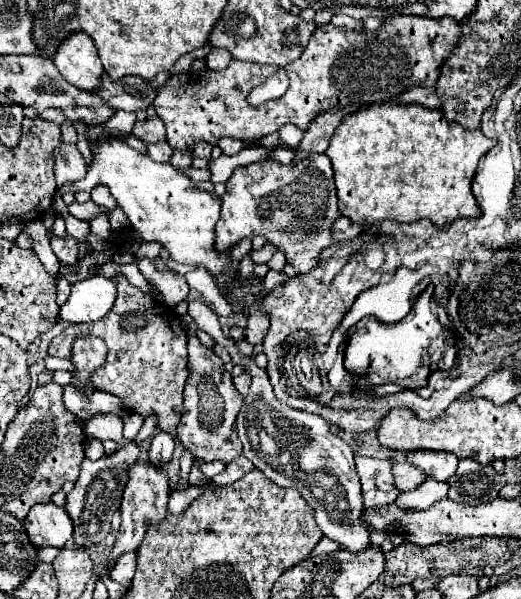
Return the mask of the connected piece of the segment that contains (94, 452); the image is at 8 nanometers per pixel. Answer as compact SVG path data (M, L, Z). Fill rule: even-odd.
M93 439L89 445L87 445L87 449L85 449L85 455L91 459L91 461L97 461L97 459L101 459L103 455L105 455L105 451L103 451L103 445L101 445L101 441L97 441L97 439Z

